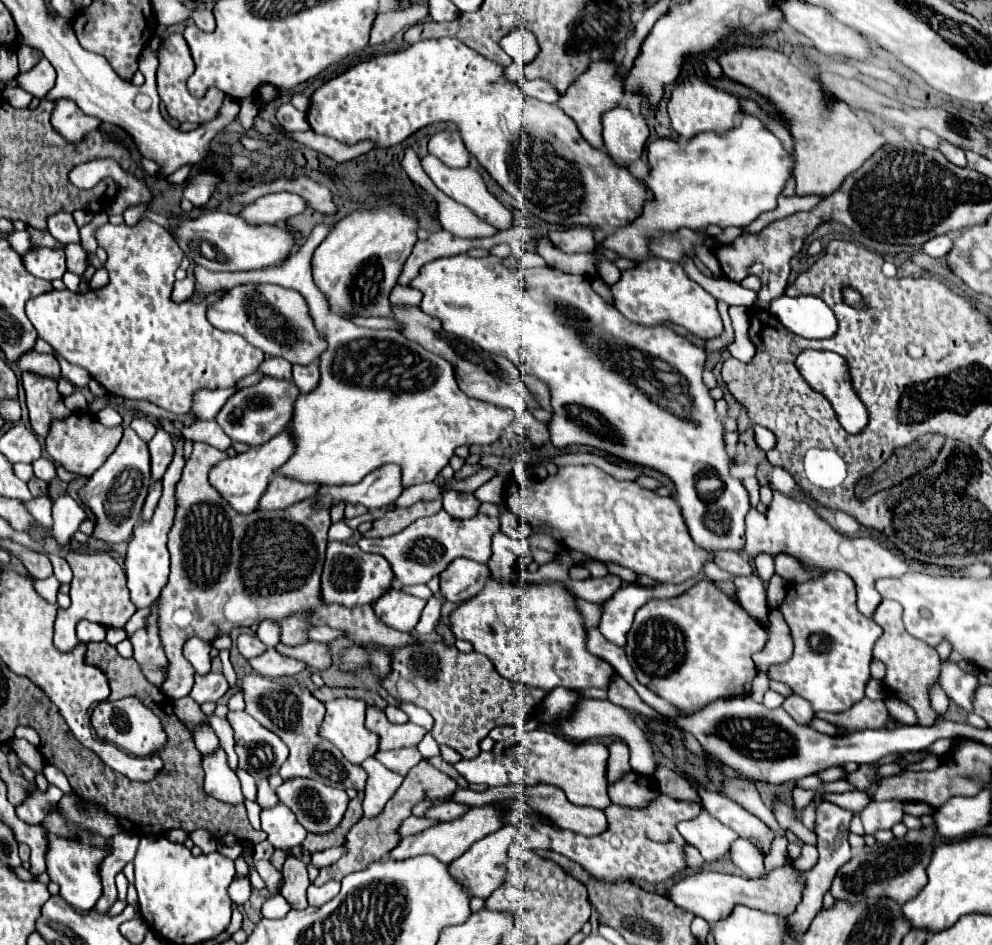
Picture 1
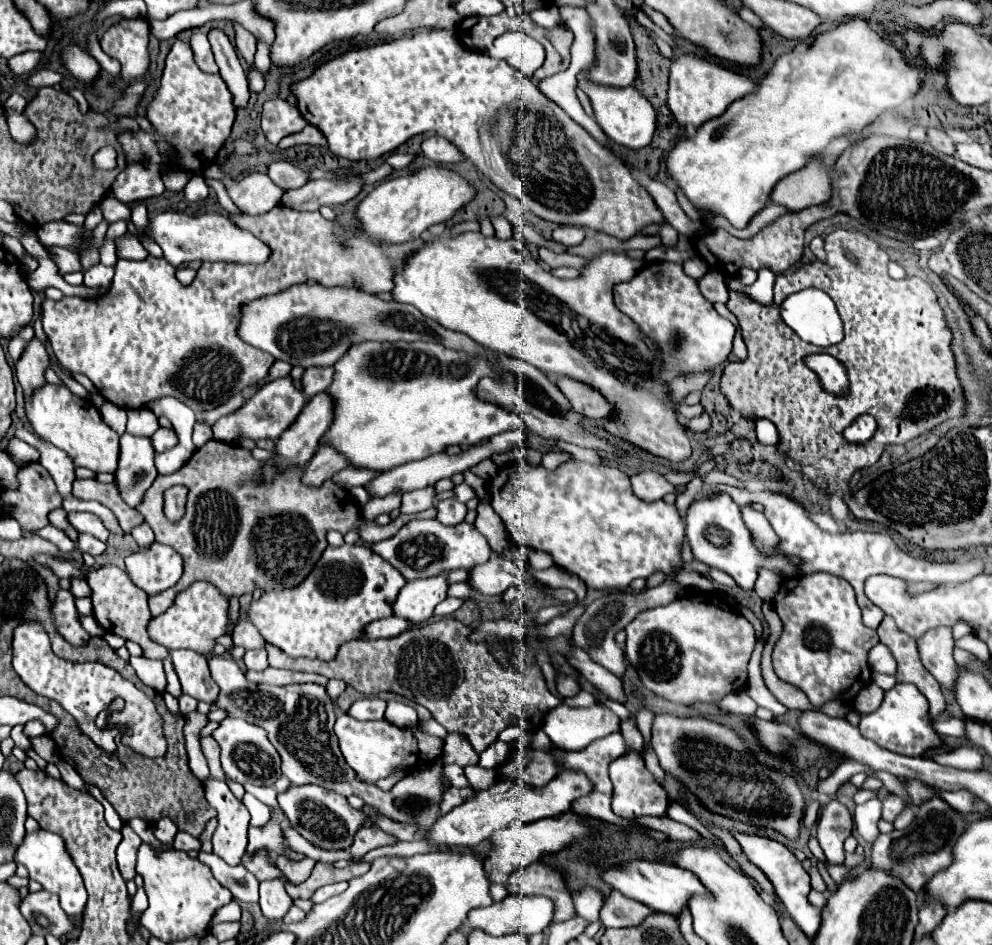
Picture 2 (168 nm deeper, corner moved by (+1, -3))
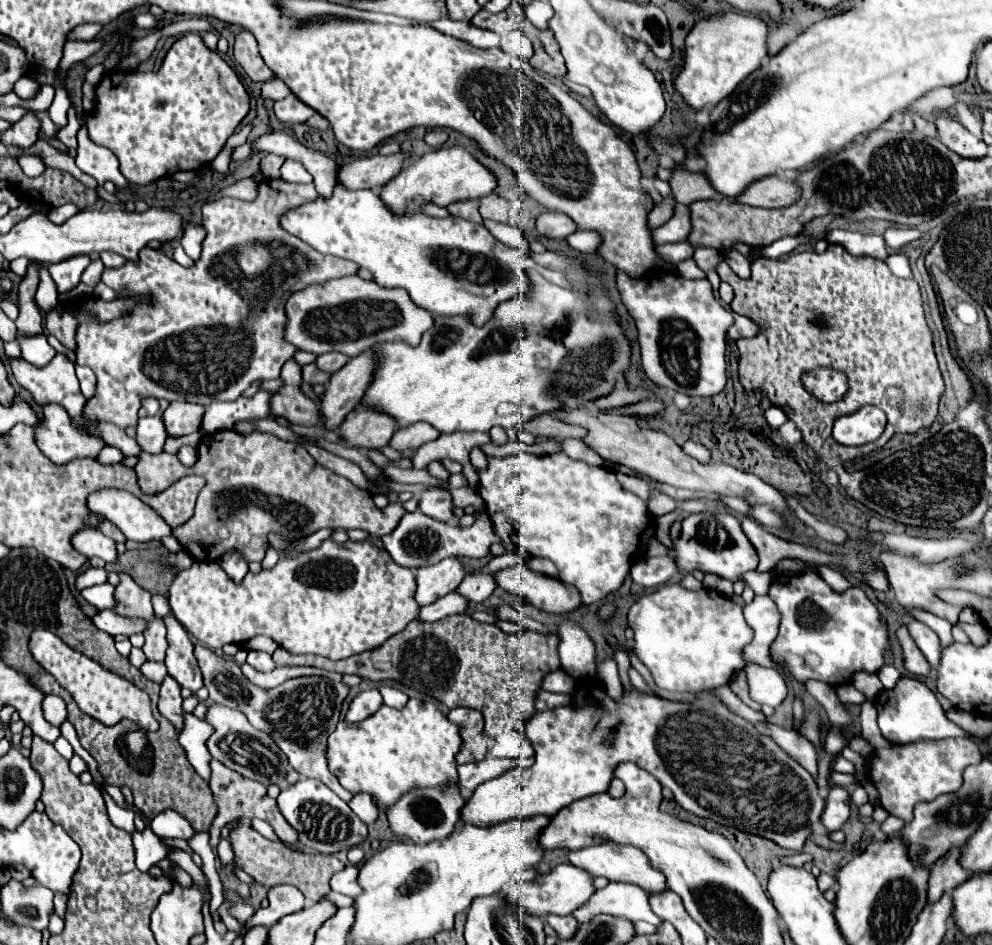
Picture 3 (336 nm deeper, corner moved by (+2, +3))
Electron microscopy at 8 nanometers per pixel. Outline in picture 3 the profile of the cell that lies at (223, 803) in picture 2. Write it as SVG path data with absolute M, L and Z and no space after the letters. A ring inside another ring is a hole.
M221 839L219 845L217 845L217 857L223 865L233 865L235 859L233 859L233 853L231 853L231 841L229 839Z

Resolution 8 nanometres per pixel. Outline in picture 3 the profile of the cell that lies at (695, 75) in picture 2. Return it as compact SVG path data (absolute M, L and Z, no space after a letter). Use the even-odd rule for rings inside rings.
M731 11L699 21L685 39L685 63L681 73L675 77L675 89L681 93L683 101L691 109L699 111L707 105L717 105L721 99L731 95L749 73L761 67L761 61L767 55L765 37L767 25L759 17Z

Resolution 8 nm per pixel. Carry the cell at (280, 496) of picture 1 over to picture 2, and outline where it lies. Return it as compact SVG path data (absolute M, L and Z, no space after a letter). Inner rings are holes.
M326 443L316 451L316 455L306 465L302 481L306 485L322 485L326 479L342 471L346 465L348 465L348 459L338 449L332 449L332 445Z

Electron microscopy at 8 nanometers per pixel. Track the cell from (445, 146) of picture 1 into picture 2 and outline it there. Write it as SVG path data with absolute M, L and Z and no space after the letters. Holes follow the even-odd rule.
M438 135L428 137L422 143L422 153L436 163L458 163L462 159L462 153L458 153L458 149L450 141Z

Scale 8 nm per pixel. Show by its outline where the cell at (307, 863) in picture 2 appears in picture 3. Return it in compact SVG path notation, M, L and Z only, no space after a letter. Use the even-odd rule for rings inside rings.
M211 759L211 779L209 779L209 787L211 787L211 793L215 793L215 803L217 803L217 815L209 827L209 835L211 835L211 847L215 849L217 843L219 843L219 837L221 837L221 829L237 819L237 817L259 817L263 821L267 821L273 831L277 833L277 837L283 841L283 843L291 843L295 845L299 841L299 837L295 835L295 831L291 831L291 825L283 819L279 807L277 807L277 801L267 797L267 787L261 785L261 783L255 783L251 779L245 779L243 775L239 775L237 771L231 771L229 767L223 767L223 763L219 763L217 759Z

